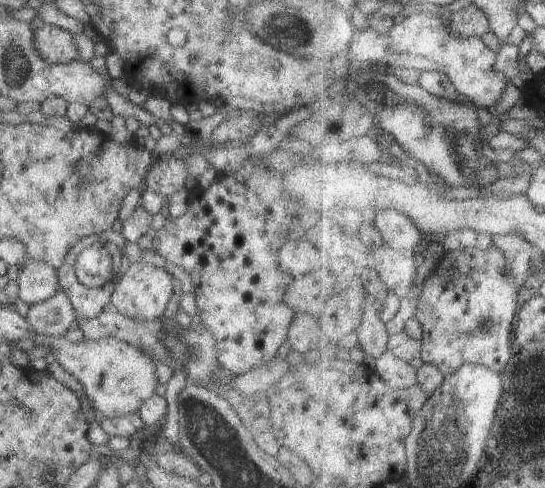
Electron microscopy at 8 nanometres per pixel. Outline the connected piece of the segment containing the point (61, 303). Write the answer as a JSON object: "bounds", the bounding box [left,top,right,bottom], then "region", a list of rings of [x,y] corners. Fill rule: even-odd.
{"bounds":[25,287,77,338],"region":[[[58,287],[52,298],[27,308],[25,319],[36,334],[58,338],[65,336],[68,328],[76,322],[77,314],[64,290]]]}

